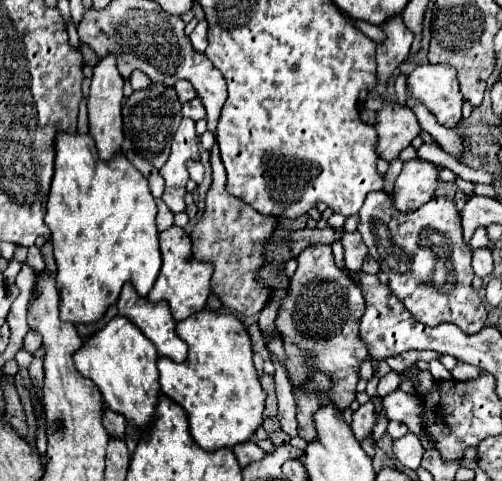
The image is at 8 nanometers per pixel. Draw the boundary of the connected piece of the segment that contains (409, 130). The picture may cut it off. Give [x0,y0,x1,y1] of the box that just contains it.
[374,105,422,159]

